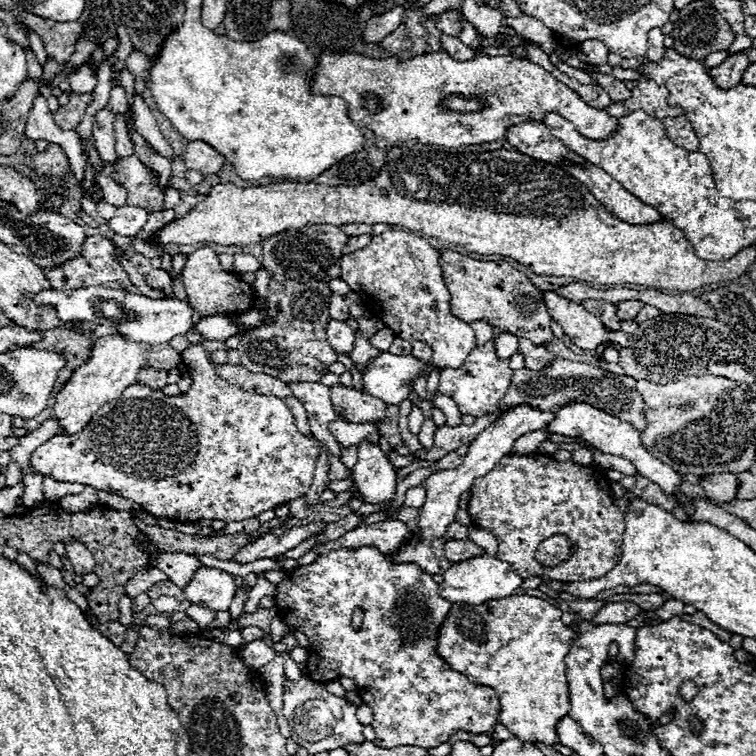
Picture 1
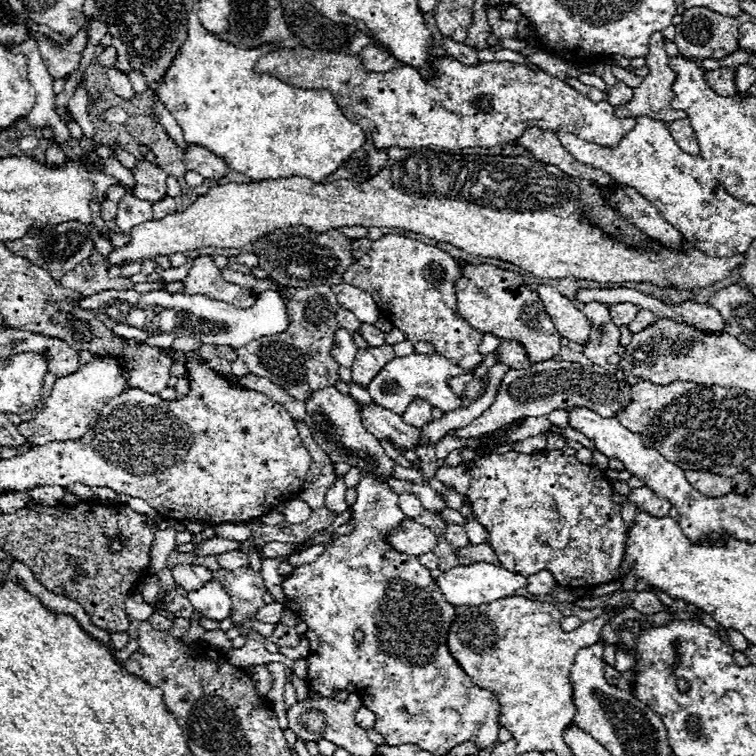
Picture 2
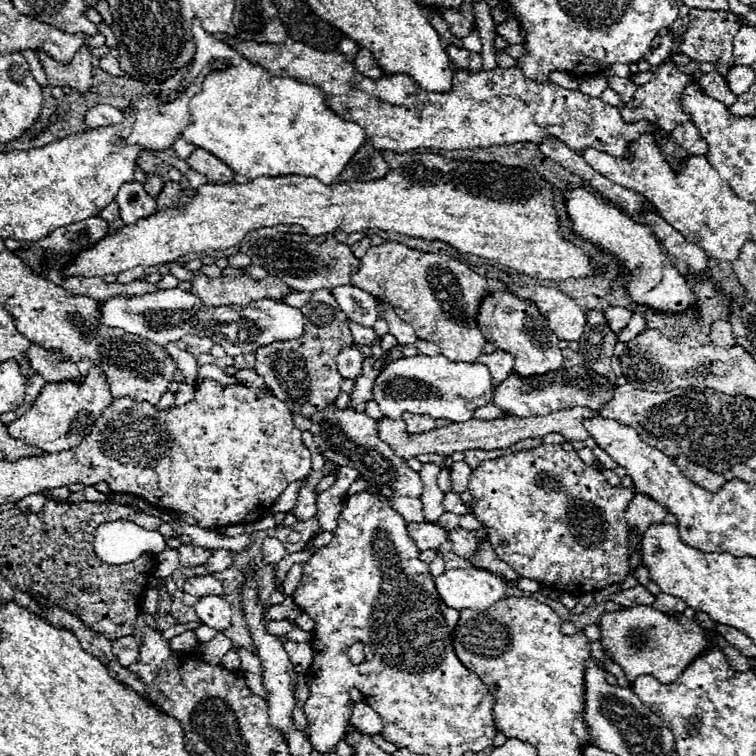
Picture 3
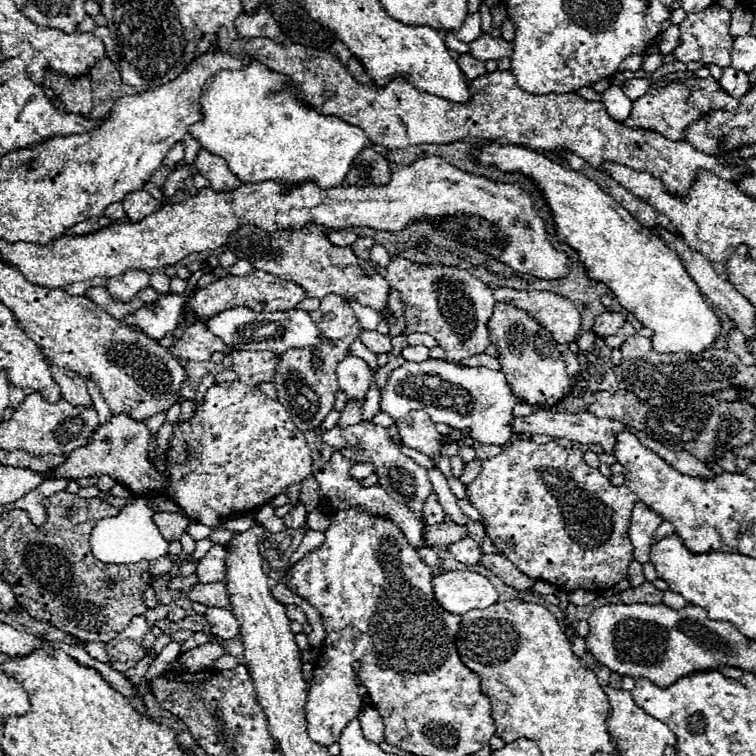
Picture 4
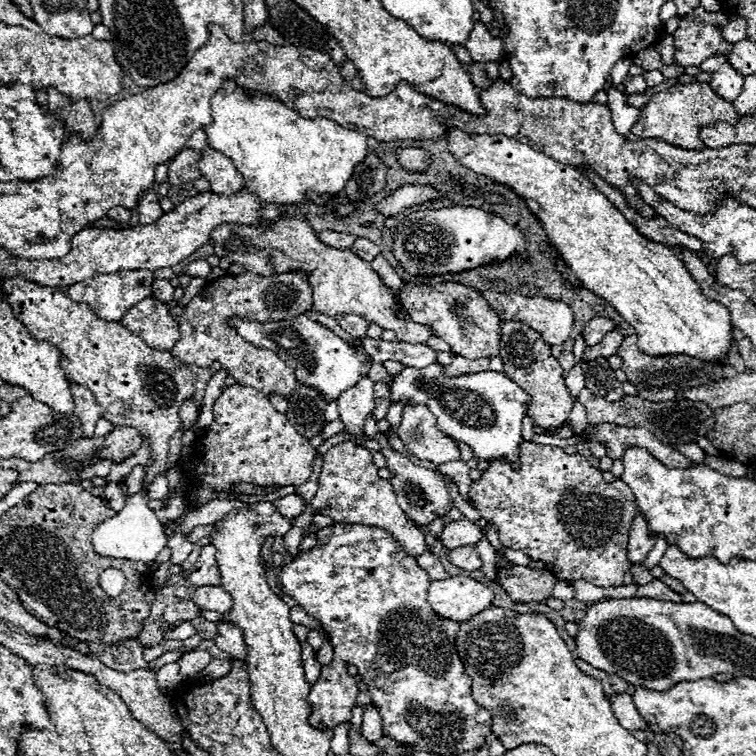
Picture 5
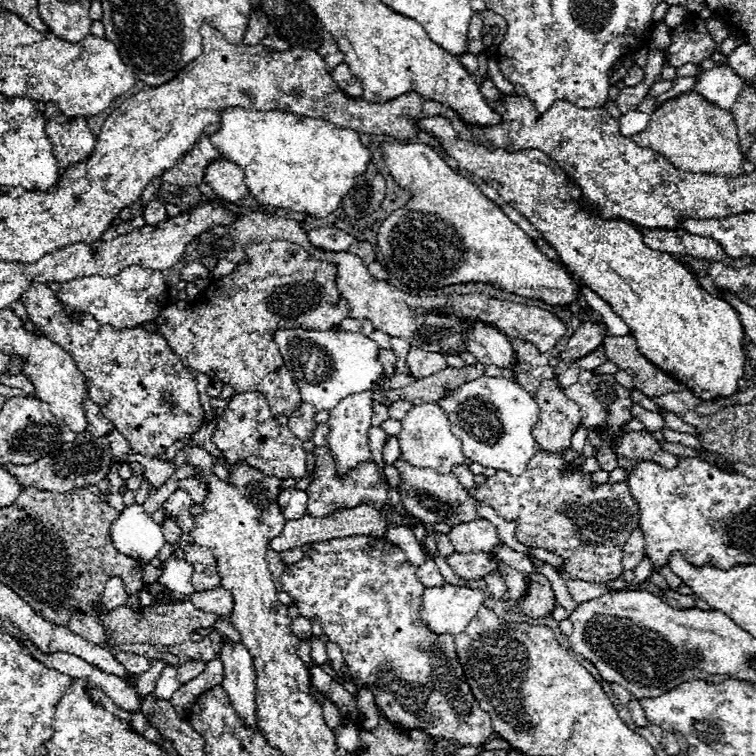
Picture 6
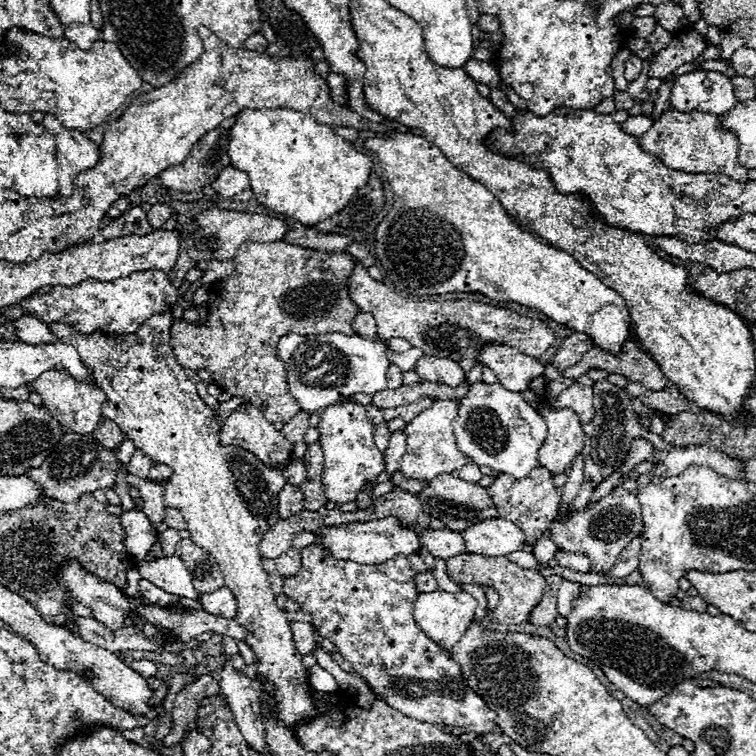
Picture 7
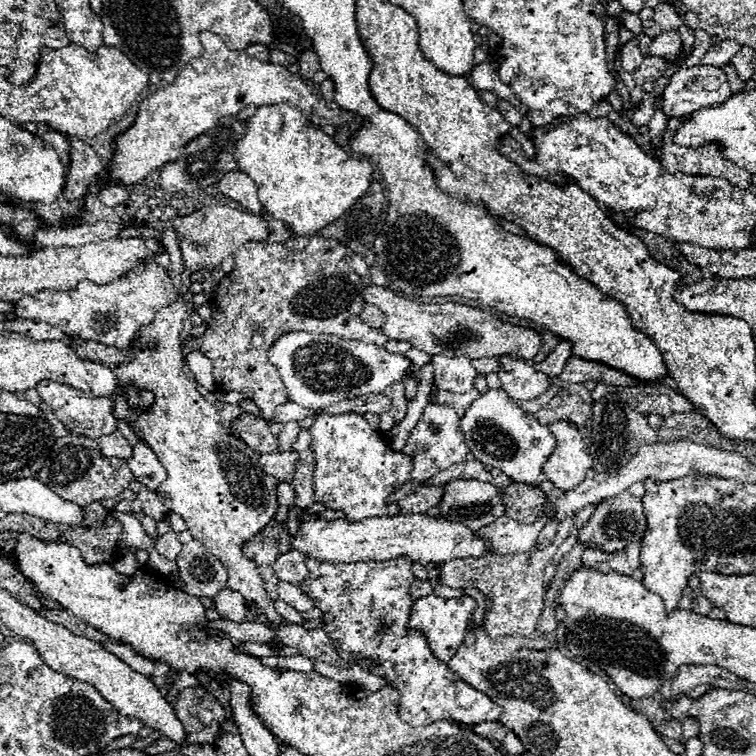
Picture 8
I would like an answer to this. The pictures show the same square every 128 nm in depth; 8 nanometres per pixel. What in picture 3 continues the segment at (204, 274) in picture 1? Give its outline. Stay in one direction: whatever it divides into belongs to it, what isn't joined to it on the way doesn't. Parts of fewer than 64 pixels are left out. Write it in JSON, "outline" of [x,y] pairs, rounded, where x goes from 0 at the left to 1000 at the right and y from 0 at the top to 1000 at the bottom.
{"outline":[[[257,365],[254,370],[254,389],[262,389],[270,405],[331,402],[347,394],[376,397],[376,392],[384,386],[386,381],[365,365],[352,365],[347,370],[333,370],[331,365],[315,365],[315,368]]]}

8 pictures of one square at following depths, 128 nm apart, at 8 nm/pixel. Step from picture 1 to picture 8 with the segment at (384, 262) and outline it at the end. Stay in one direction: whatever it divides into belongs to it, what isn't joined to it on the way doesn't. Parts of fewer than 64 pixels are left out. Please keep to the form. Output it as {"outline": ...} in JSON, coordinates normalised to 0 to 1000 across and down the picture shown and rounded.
{"outline":[[[669,471],[661,474],[661,481],[664,489],[659,492],[659,500],[667,519],[680,529],[704,529],[728,513],[728,500],[722,495],[712,495],[693,476]]]}

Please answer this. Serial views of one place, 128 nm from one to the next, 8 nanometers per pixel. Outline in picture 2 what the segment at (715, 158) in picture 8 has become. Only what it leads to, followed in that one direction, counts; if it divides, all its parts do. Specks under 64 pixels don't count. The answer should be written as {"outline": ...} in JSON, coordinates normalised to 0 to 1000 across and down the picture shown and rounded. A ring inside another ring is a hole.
{"outline":[[[876,42],[870,45],[862,45],[860,50],[860,66],[854,71],[854,87],[860,93],[860,98],[852,103],[852,108],[839,119],[839,127],[833,130],[833,135],[828,135],[825,140],[817,140],[815,143],[815,151],[817,156],[844,156],[849,151],[860,153],[860,156],[870,156],[876,161],[892,161],[892,159],[902,159],[907,156],[907,151],[902,146],[892,146],[889,143],[889,132],[892,132],[892,119],[889,119],[889,111],[894,106],[894,95],[886,90],[884,85],[884,71],[878,66],[878,48]],[[950,90],[950,93],[934,94],[931,102],[939,115],[947,119],[947,124],[971,127],[974,124],[971,95],[974,95],[974,90]]]}

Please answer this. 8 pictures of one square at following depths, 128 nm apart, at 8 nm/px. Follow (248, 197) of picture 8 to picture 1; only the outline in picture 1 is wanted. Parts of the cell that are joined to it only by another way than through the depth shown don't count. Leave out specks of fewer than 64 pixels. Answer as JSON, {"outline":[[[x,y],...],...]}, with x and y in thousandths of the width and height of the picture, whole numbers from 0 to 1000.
{"outline":[[[259,185],[259,188],[249,188],[243,193],[243,217],[251,222],[251,225],[262,225],[267,228],[270,233],[272,230],[286,230],[296,217],[296,206],[288,204],[280,193],[275,193],[272,188],[267,185]]]}

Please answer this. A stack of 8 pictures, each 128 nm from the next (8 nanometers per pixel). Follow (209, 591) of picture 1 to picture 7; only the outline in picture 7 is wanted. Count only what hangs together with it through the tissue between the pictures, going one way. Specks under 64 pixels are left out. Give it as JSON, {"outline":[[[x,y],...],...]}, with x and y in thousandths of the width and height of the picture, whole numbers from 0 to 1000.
{"outline":[[[317,865],[296,878],[291,913],[328,987],[344,997],[354,997],[357,992],[352,984],[352,963],[347,955],[344,915],[339,913],[336,902],[325,897],[325,876]]]}

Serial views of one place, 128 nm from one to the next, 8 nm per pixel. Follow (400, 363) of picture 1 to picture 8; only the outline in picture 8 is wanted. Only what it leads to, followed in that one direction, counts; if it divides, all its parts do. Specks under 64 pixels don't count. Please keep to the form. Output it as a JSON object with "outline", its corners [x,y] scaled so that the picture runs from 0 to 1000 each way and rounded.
{"outline":[[[648,516],[627,529],[608,556],[608,569],[632,611],[661,619],[680,638],[693,640],[709,640],[717,635],[720,611],[735,593],[735,579],[725,563],[717,563],[704,548],[690,545],[664,516]]]}

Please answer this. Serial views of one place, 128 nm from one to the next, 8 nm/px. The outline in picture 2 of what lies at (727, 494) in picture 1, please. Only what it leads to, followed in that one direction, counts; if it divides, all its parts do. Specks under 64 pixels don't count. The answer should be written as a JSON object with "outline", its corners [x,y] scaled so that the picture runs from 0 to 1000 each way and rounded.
{"outline":[[[907,624],[907,635],[921,646],[929,648],[929,653],[950,659],[955,653],[963,653],[966,648],[971,648],[968,643],[968,632],[955,632],[950,627],[939,627],[939,624]]]}

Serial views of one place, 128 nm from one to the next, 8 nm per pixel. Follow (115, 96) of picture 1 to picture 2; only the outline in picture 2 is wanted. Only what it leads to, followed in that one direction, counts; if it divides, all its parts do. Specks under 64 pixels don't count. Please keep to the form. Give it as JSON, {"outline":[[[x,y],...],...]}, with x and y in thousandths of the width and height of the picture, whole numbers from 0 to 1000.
{"outline":[[[153,140],[153,143],[143,143],[132,156],[135,156],[135,161],[153,167],[153,164],[164,164],[169,159],[169,151],[167,151],[164,143]]]}

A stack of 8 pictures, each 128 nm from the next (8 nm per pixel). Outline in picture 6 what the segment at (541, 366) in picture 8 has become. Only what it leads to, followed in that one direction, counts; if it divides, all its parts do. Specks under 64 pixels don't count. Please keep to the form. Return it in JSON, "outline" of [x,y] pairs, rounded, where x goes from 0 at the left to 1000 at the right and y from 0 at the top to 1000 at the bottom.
{"outline":[[[772,426],[751,450],[749,463],[738,471],[746,479],[762,479],[765,474],[778,471],[783,463],[788,463],[796,455],[796,447],[802,444],[802,431],[791,426]]]}

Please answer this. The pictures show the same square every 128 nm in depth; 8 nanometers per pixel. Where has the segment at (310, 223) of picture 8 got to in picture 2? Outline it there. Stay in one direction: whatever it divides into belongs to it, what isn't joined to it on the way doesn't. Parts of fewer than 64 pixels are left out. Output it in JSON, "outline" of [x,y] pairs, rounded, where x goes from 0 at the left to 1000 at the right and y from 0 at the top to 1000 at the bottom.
{"outline":[[[257,5],[249,21],[249,50],[241,66],[233,71],[225,95],[206,116],[214,138],[228,148],[235,167],[243,175],[249,190],[262,190],[288,204],[307,225],[328,233],[331,238],[362,238],[381,233],[405,233],[415,241],[429,241],[434,230],[442,230],[452,214],[481,190],[481,175],[474,164],[458,159],[439,124],[431,119],[402,119],[384,114],[357,98],[339,98],[336,85],[347,71],[365,66],[368,61],[352,58],[339,66],[317,66],[280,42],[275,42],[262,26],[262,5]]]}

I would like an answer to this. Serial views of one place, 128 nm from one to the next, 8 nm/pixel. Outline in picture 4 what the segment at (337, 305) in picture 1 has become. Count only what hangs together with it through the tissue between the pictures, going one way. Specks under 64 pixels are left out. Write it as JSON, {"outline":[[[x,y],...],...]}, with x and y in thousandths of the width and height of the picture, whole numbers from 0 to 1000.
{"outline":[[[479,437],[479,442],[476,442],[476,452],[479,452],[489,466],[495,466],[495,468],[513,468],[513,466],[519,463],[516,447],[500,442],[497,437],[495,437],[495,439]]]}

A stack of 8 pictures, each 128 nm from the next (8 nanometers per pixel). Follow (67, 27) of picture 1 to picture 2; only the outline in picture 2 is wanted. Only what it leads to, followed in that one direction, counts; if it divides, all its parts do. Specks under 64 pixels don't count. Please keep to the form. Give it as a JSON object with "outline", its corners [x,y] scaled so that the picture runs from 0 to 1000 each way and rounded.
{"outline":[[[108,40],[101,48],[90,50],[93,58],[82,61],[82,63],[71,63],[70,53],[52,45],[44,45],[45,50],[50,54],[50,66],[53,74],[66,95],[66,101],[71,106],[79,103],[90,103],[93,98],[98,98],[106,90],[106,79],[108,79],[108,69],[116,58],[116,42]]]}

